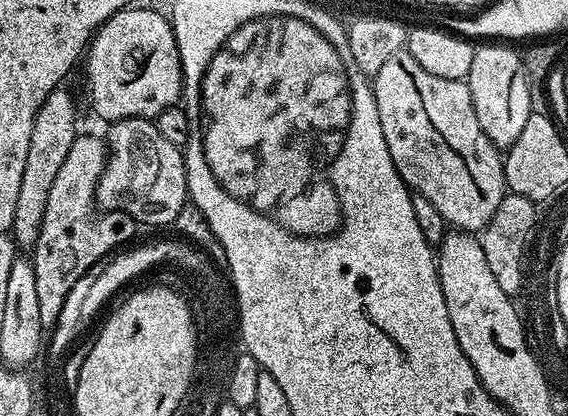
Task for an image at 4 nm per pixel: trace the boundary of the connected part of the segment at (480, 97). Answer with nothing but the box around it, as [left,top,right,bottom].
[467,43,531,150]

